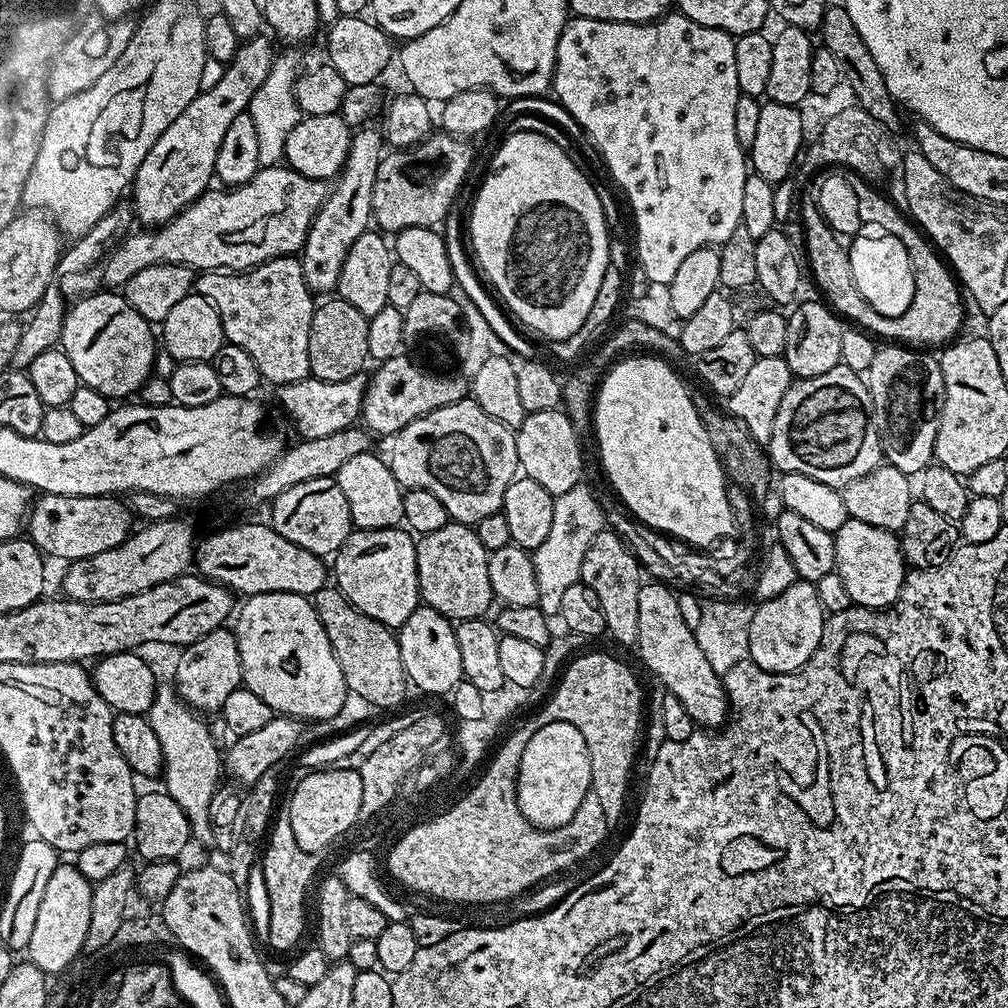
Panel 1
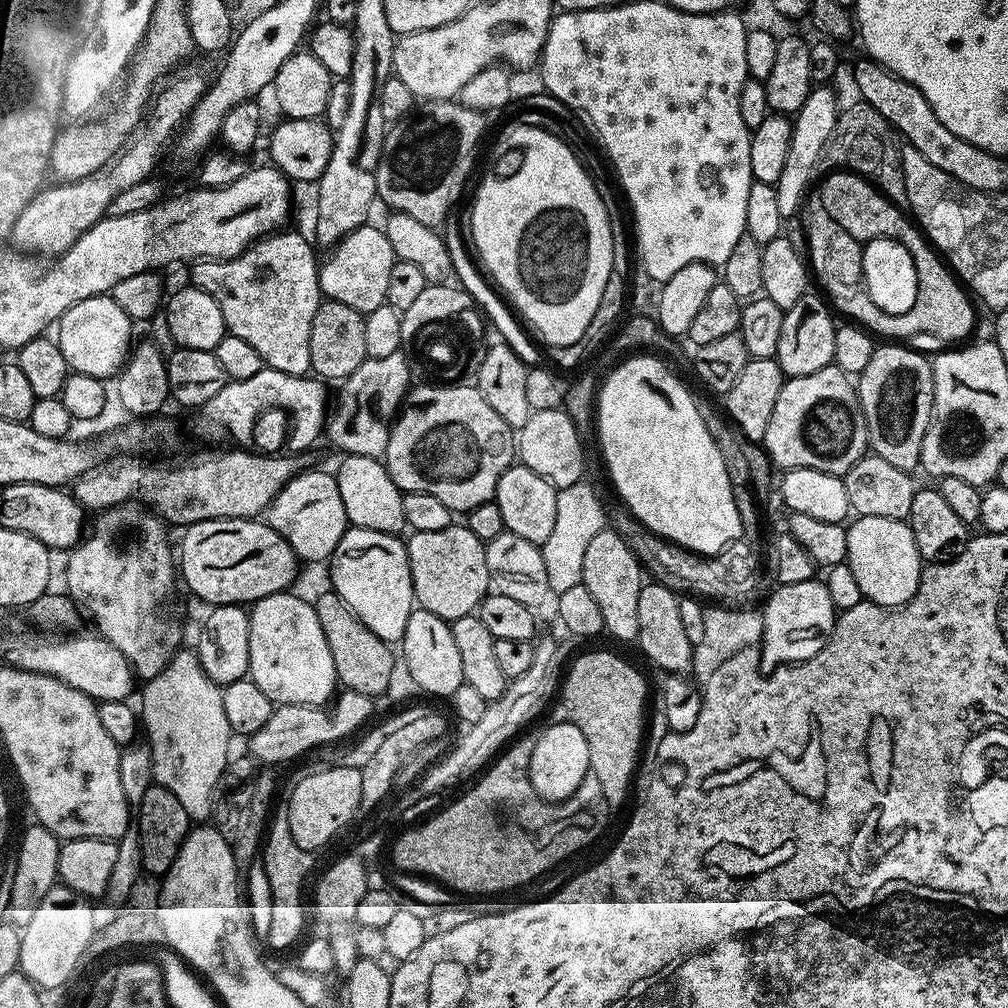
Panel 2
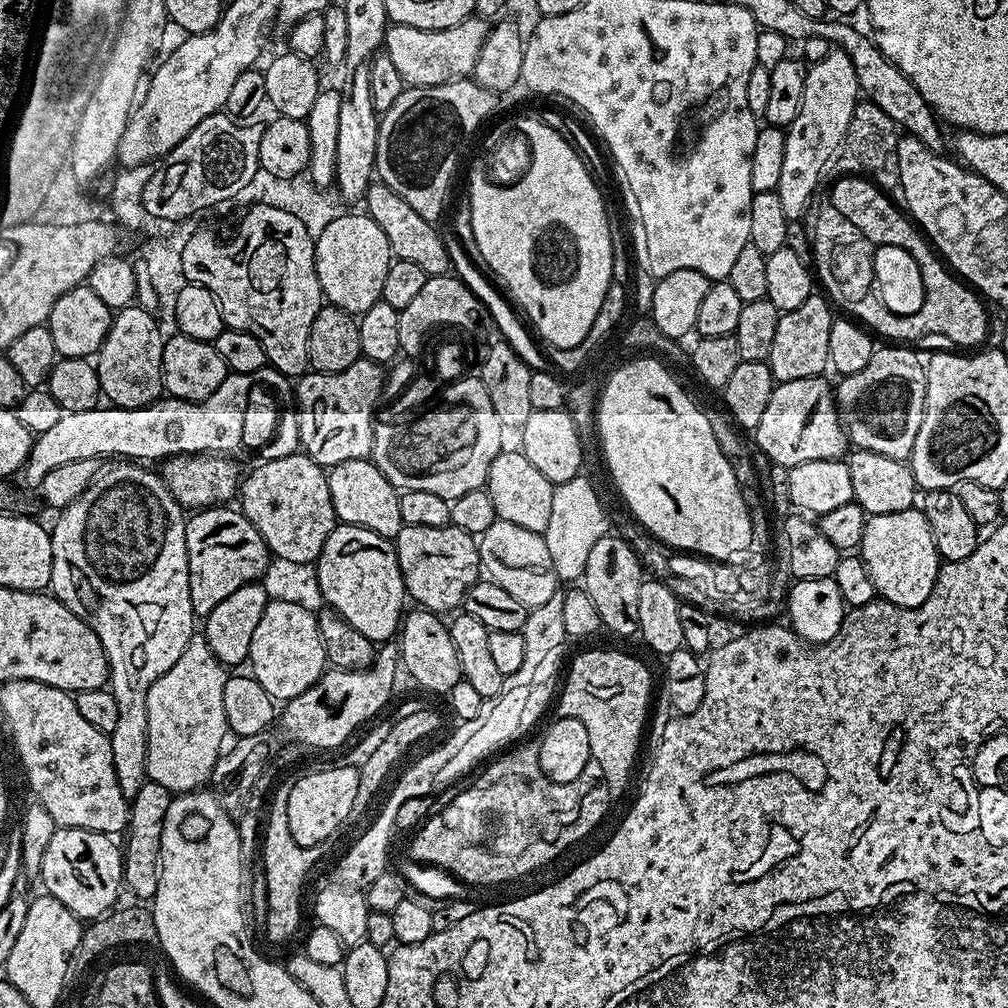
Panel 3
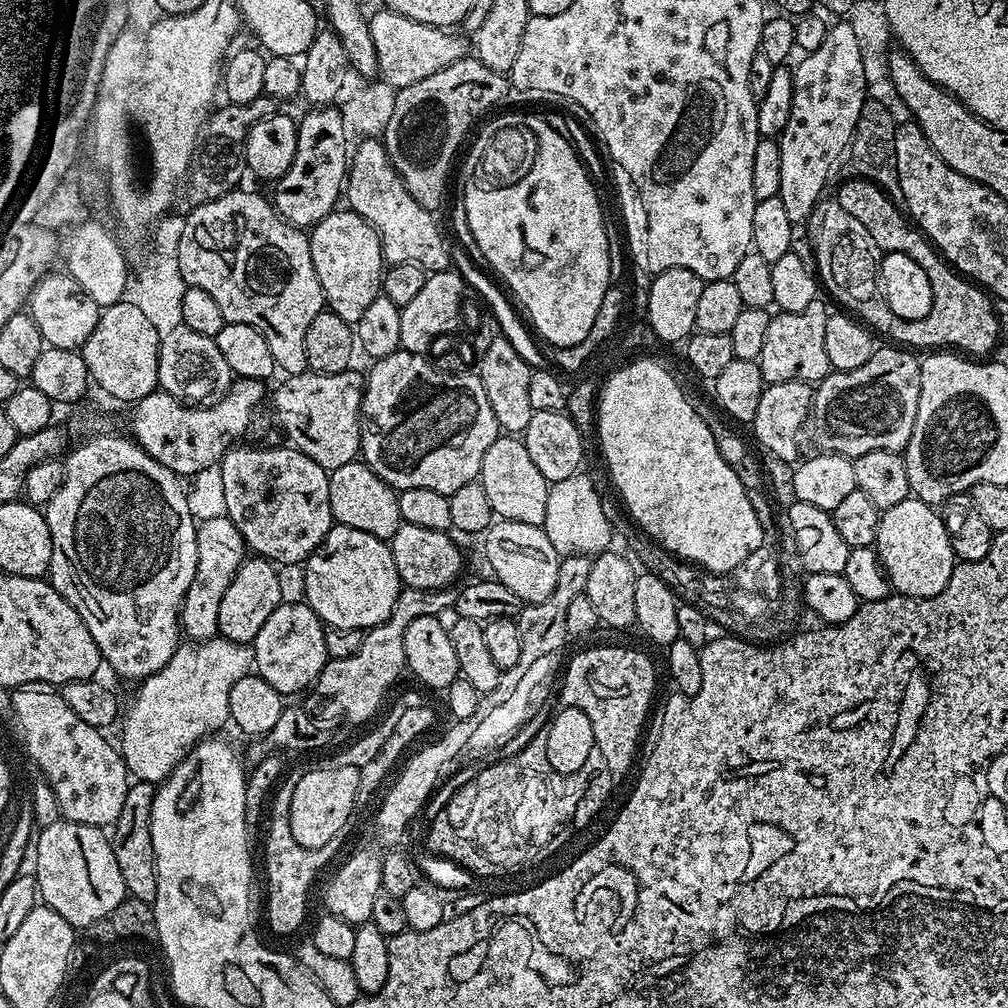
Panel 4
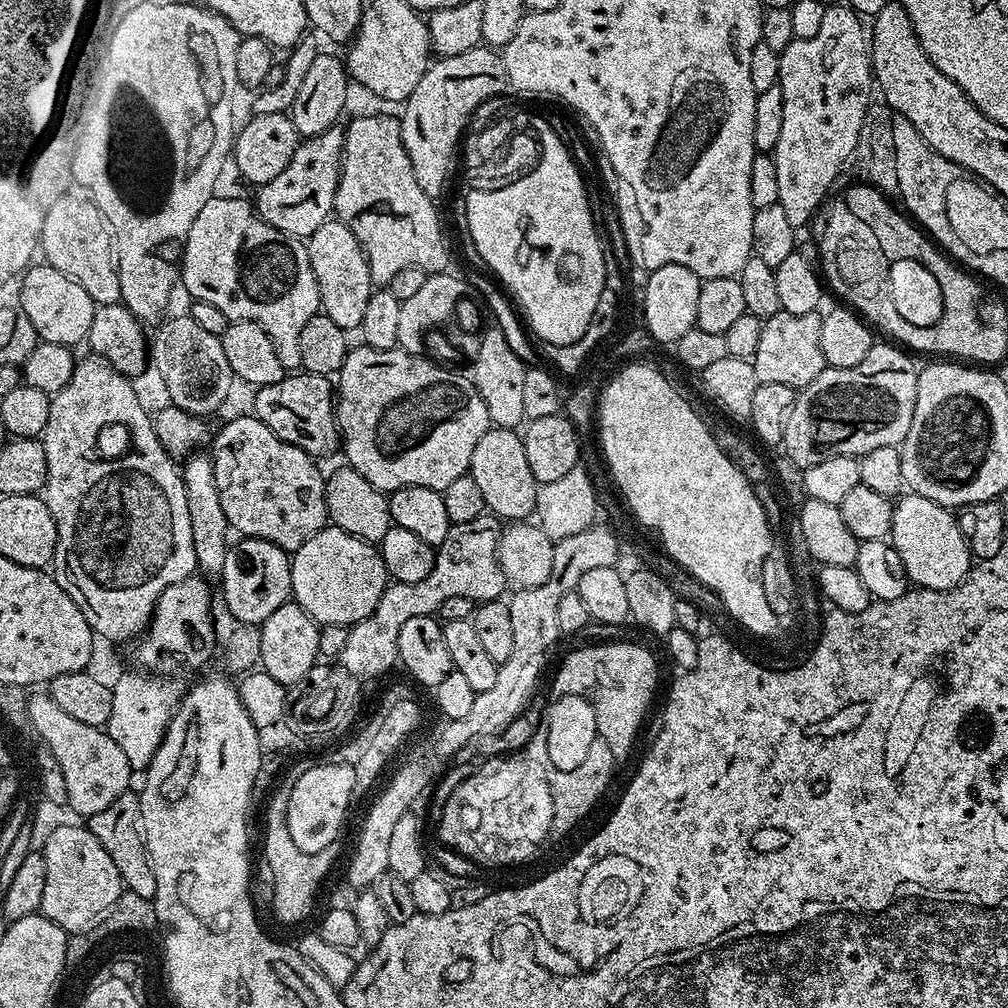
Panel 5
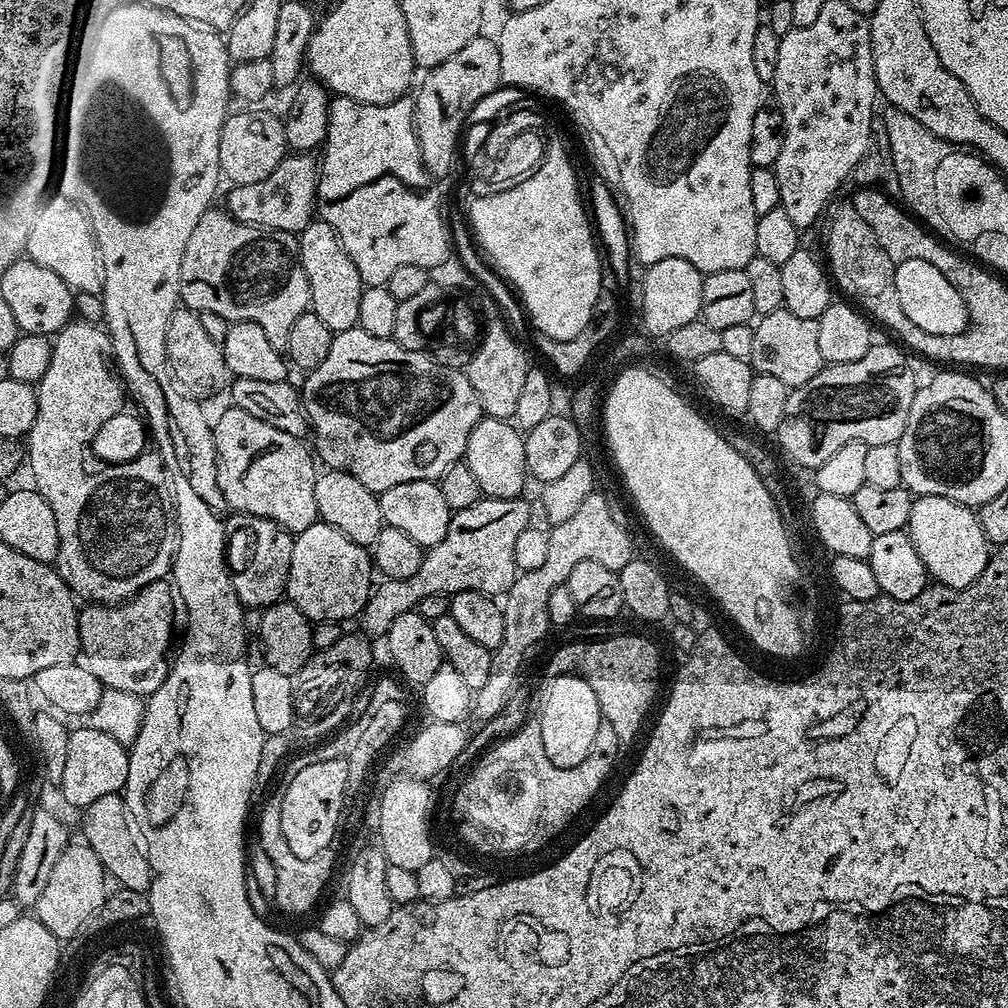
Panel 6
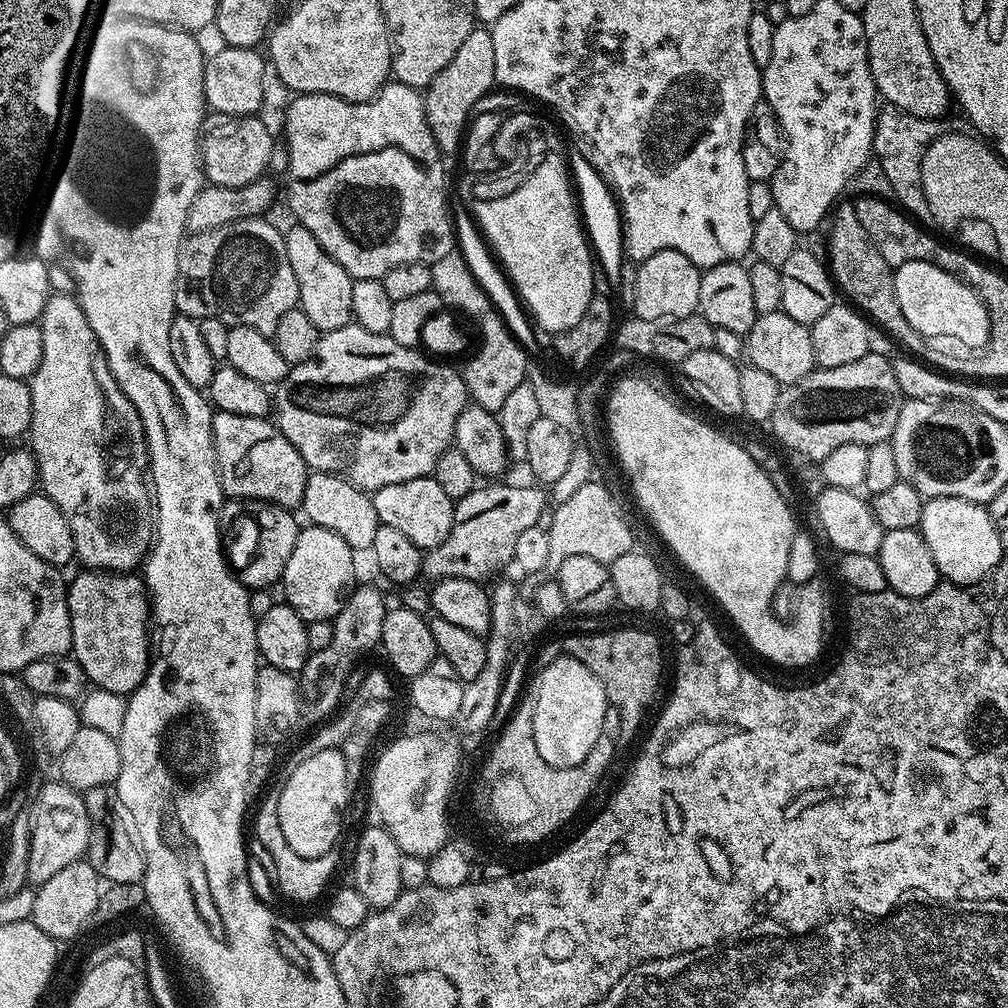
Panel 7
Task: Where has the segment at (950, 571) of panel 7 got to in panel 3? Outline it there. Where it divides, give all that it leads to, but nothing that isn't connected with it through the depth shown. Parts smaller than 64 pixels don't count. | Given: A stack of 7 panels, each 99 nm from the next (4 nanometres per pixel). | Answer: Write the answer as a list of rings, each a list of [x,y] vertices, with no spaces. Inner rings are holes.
[[[919,507],[898,510],[898,514],[868,516],[858,555],[866,566],[866,574],[870,574],[870,582],[874,582],[877,597],[897,610],[919,610],[936,591],[942,561],[934,546],[934,534],[930,534],[930,526]]]

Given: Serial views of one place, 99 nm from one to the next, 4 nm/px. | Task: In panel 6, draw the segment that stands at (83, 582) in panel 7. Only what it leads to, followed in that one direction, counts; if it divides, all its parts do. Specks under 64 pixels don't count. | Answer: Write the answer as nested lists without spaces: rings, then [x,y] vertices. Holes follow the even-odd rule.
[[[157,582],[146,586],[123,604],[92,602],[79,609],[80,650],[88,669],[104,683],[105,688],[126,690],[126,694],[147,698],[154,690],[158,690],[158,686],[162,686],[170,667],[168,647],[172,644],[172,600],[174,604],[173,585]]]

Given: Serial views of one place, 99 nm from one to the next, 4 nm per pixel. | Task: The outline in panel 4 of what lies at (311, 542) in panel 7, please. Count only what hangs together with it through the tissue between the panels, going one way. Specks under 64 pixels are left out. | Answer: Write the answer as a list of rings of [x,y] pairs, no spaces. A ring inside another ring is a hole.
[[[333,523],[324,541],[304,561],[302,571],[304,571],[303,599],[329,628],[367,630],[386,622],[390,610],[394,610],[394,602],[402,591],[391,547],[385,541],[374,538],[374,534],[366,534],[366,530],[354,530],[345,524]]]

